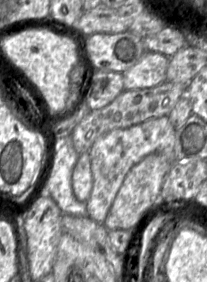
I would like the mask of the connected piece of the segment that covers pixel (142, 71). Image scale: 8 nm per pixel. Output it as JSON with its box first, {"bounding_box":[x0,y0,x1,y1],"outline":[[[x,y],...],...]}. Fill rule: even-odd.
{"bounding_box":[123,51,169,89],"outline":[[[146,51],[141,59],[123,73],[124,89],[144,89],[166,81],[169,57]]]}

